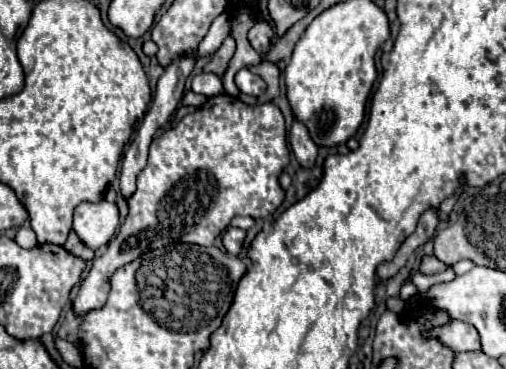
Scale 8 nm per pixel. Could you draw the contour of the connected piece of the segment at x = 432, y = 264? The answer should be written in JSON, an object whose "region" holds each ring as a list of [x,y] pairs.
{"region":[[[434,255],[422,259],[422,267],[420,267],[422,273],[438,273],[438,271],[442,271],[442,269],[446,269],[446,265],[444,265],[442,261],[434,259]]]}

